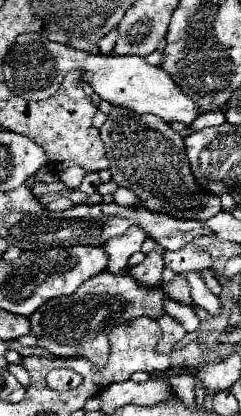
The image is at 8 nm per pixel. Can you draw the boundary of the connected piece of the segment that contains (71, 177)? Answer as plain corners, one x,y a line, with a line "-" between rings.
66,168
66,170
60,174
60,180
62,180
70,190
74,190
74,188
78,188
78,186
82,184
82,180
84,180
86,174
88,174
88,172
86,172
84,168

